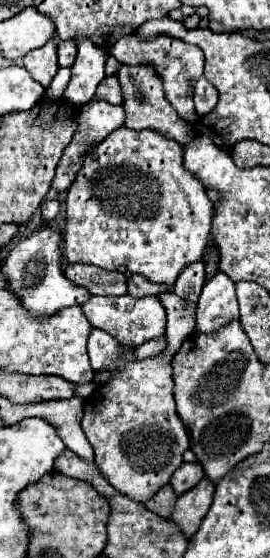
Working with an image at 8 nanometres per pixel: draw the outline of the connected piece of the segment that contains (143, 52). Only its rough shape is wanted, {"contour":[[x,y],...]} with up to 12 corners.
{"contour":[[135,34],[109,48],[121,64],[151,62],[165,96],[189,124],[193,86],[203,76],[197,46]]}

